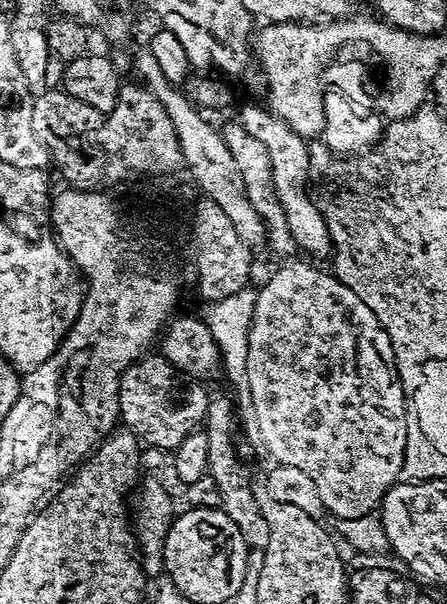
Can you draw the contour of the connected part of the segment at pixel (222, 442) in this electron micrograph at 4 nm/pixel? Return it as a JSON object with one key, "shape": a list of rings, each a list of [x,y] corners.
{"shape":[[[210,398],[209,413],[205,416],[203,430],[207,437],[209,446],[209,476],[215,481],[215,485],[221,494],[221,510],[239,525],[239,531],[247,541],[251,549],[264,549],[269,540],[269,526],[267,517],[259,509],[255,498],[255,490],[249,484],[249,475],[245,472],[245,467],[241,464],[241,459],[237,456],[237,447],[233,444],[233,411],[235,407],[225,399]]]}

